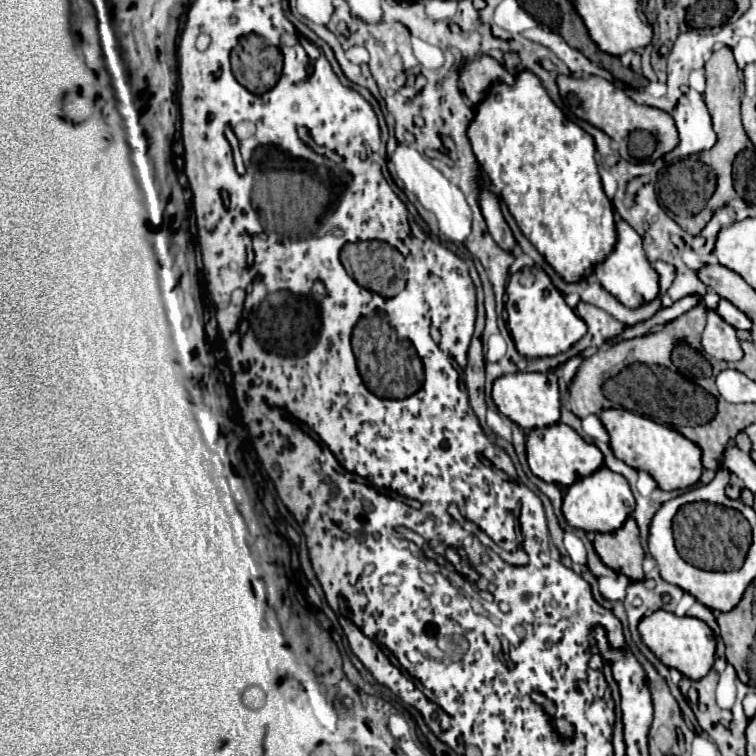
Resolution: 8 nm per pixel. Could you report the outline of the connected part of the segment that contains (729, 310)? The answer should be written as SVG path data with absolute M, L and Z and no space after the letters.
M724 298L720 300L716 312L718 312L728 324L732 324L732 326L738 328L738 330L750 330L750 328L752 328L752 320L750 320L742 310L738 310L732 302L728 302L728 300L724 300Z

